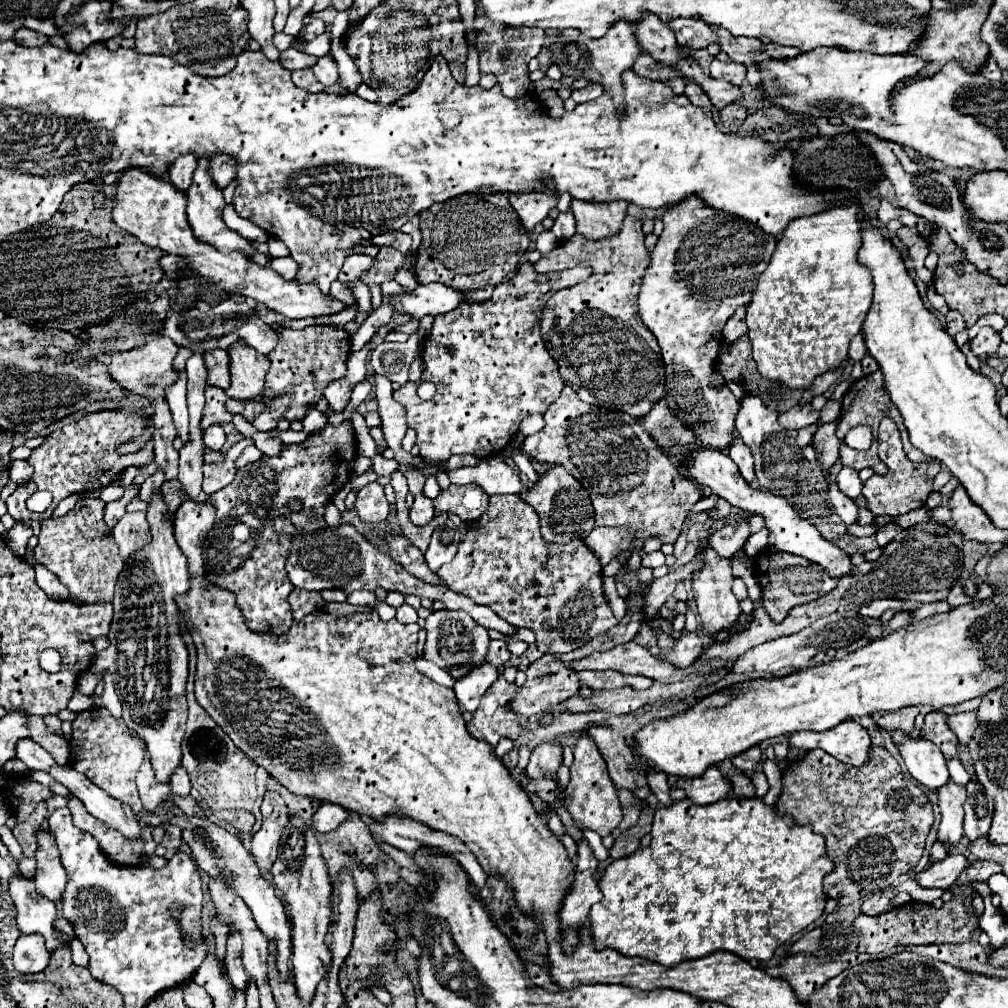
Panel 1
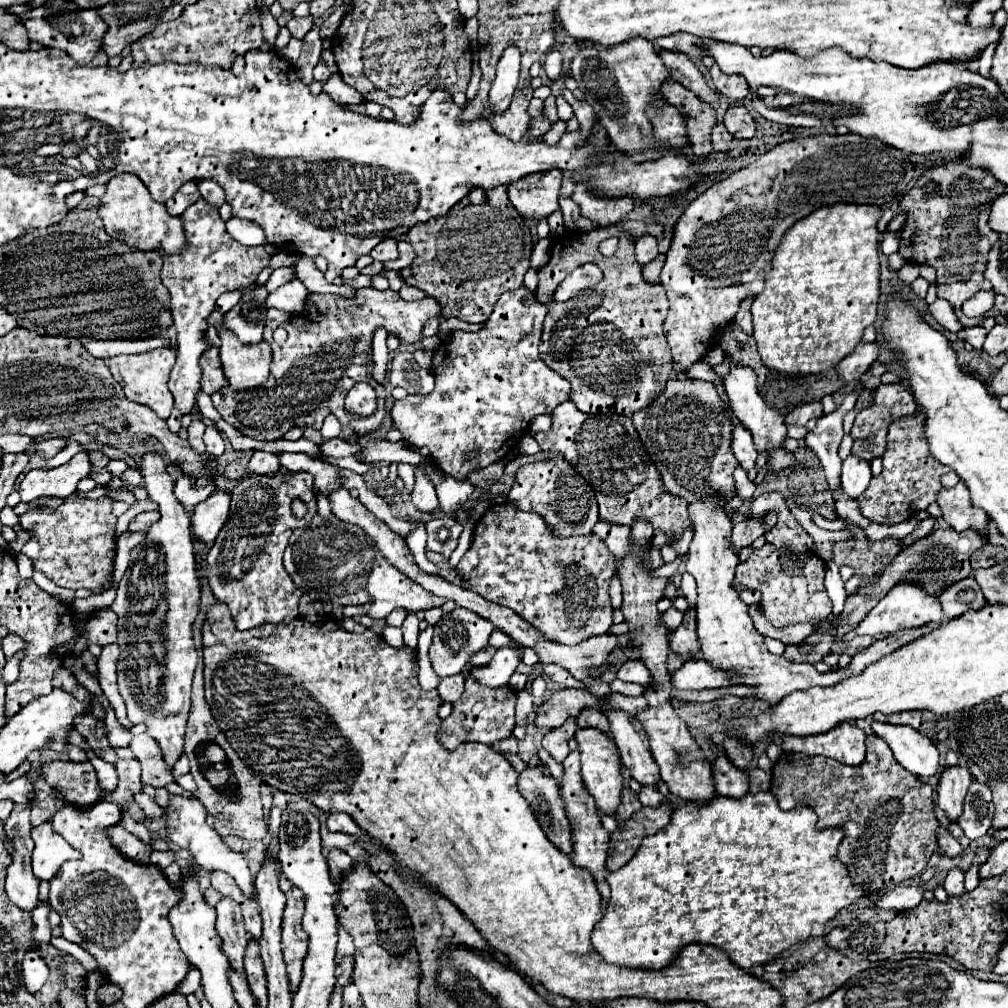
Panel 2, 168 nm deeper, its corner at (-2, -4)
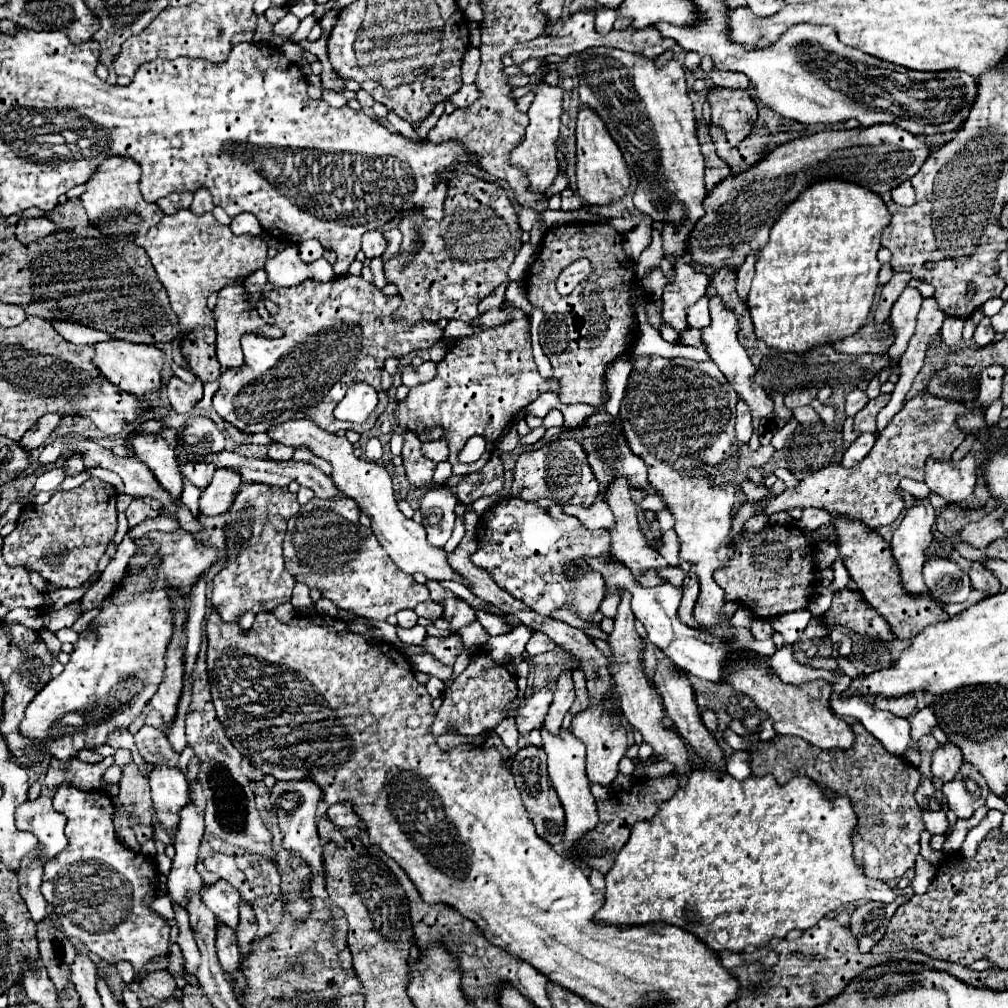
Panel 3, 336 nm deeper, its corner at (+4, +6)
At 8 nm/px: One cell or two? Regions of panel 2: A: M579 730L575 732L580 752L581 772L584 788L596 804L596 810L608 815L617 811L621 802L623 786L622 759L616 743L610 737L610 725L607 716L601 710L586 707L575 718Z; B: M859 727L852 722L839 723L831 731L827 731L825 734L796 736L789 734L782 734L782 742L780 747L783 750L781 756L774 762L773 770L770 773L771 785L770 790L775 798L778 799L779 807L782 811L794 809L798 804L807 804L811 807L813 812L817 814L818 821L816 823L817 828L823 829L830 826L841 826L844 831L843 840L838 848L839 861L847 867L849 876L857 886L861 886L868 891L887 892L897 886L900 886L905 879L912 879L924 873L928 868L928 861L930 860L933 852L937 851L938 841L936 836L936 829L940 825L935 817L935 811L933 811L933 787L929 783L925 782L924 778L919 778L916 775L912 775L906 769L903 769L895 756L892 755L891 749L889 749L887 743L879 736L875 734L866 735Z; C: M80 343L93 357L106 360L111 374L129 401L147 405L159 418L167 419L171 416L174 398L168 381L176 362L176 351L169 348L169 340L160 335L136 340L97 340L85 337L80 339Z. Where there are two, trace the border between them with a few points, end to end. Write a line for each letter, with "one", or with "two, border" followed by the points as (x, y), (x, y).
A: two, border (579, 729), (581, 727), (594, 727), (603, 730), (609, 735)
B: two, border (866, 735), (864, 758), (856, 765), (844, 764), (824, 755), (783, 752)
C: two, border (168, 346), (138, 353), (117, 354), (105, 359)

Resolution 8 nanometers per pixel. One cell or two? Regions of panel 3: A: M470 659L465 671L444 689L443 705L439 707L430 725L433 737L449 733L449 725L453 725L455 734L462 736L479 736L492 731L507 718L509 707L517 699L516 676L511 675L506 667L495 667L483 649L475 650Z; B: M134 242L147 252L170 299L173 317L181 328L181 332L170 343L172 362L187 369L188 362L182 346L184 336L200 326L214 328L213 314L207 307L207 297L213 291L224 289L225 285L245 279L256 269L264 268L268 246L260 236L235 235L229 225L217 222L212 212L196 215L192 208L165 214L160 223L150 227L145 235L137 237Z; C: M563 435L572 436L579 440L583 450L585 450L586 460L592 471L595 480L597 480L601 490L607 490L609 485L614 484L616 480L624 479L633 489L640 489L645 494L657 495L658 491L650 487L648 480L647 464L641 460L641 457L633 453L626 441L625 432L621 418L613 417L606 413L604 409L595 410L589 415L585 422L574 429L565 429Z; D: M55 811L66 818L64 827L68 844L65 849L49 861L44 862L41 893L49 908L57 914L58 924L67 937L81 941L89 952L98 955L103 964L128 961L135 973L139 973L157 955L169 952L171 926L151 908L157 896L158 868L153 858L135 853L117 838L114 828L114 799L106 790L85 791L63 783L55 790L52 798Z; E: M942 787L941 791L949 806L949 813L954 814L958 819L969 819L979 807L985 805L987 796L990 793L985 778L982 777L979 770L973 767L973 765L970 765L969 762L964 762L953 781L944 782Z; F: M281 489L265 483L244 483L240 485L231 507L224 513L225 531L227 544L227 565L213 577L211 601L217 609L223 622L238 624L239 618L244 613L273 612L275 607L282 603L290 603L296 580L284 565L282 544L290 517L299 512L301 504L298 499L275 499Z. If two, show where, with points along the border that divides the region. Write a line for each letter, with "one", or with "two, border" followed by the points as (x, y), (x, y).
A: one
B: one
C: one
D: one
E: one
F: one

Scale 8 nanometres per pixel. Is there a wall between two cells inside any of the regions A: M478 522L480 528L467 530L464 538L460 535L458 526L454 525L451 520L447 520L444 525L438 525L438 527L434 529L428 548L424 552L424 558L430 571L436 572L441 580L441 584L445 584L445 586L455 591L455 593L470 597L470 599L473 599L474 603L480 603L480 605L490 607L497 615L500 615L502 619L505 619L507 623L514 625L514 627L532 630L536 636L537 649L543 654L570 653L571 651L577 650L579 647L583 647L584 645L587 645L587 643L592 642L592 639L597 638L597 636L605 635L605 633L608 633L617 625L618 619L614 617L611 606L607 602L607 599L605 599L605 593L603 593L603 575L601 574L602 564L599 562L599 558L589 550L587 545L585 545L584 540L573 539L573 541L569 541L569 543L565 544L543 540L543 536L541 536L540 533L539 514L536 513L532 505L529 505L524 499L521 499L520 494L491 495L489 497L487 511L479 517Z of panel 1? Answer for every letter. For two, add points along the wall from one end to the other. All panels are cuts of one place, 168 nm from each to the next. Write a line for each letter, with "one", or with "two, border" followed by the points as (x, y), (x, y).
A: two, border (462, 538), (454, 557), (435, 571)

